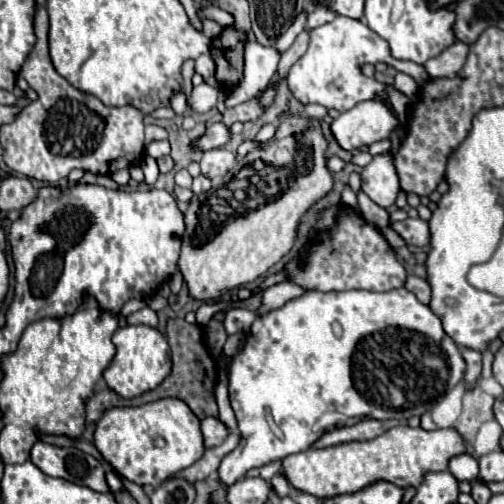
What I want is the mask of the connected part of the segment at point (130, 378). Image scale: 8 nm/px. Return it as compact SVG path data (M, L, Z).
M143 324L125 326L113 334L113 344L117 348L117 354L115 354L111 366L105 370L103 378L105 378L105 384L121 398L141 396L141 394L157 388L169 376L169 372L171 372L169 344L167 344L167 338L159 330L147 328Z

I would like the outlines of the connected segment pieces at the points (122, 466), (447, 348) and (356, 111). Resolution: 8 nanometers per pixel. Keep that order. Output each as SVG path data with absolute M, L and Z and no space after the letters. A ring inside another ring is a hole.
M175 398L155 400L137 408L107 410L97 422L93 444L113 472L135 484L153 488L189 468L205 452L199 418L183 404L183 400Z
M407 288L391 292L311 290L283 308L259 316L245 336L243 350L231 362L229 398L239 422L241 442L221 460L219 480L223 486L231 486L251 468L307 450L317 440L313 426L323 412L341 412L347 418L345 424L355 424L363 418L403 422L411 416L421 416L453 390L463 374L465 360L459 346L445 334L441 318Z
M365 100L335 118L331 130L341 148L353 150L389 138L397 126L399 120L387 108L387 104L379 100Z

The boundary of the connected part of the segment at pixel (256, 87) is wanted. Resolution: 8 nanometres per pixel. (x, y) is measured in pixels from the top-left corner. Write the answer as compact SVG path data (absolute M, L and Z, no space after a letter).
M249 40L247 42L247 52L245 52L245 76L239 88L229 96L225 102L227 108L233 108L251 96L255 96L275 74L277 64L279 64L281 54L277 52L275 46L261 46L259 42Z

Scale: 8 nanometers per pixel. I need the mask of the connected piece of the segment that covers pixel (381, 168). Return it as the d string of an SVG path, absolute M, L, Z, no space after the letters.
M379 154L367 164L361 172L363 186L361 190L381 208L389 208L395 204L399 192L399 178L393 166L393 158L389 154Z

